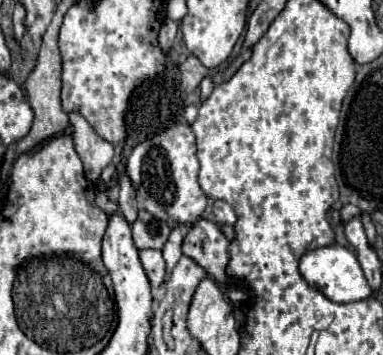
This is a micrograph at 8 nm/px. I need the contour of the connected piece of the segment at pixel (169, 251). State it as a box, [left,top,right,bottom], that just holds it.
[163,225,183,271]

